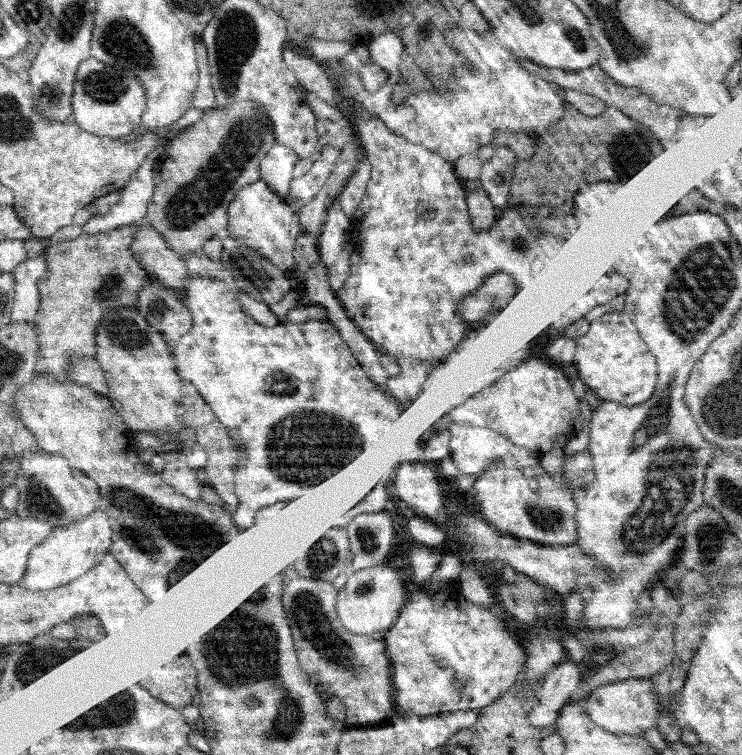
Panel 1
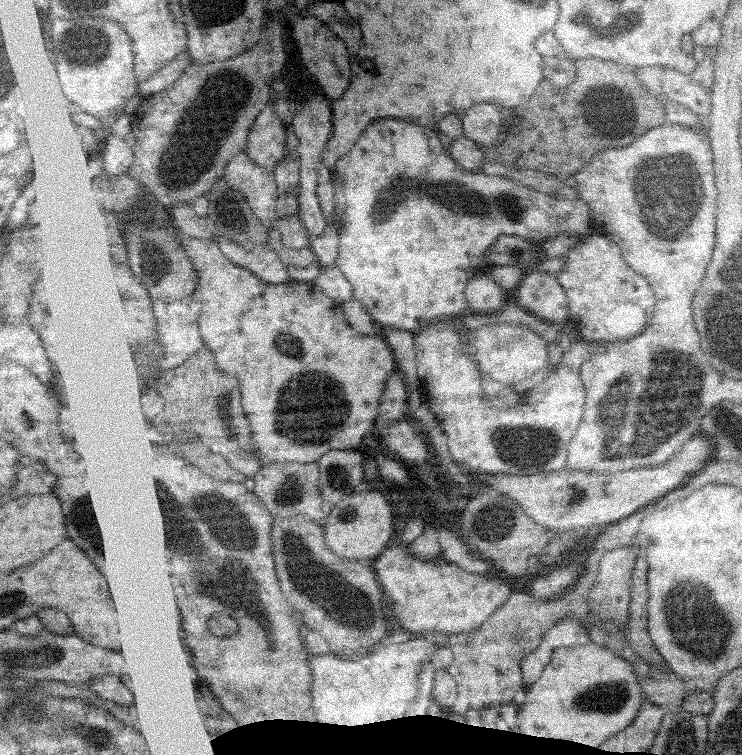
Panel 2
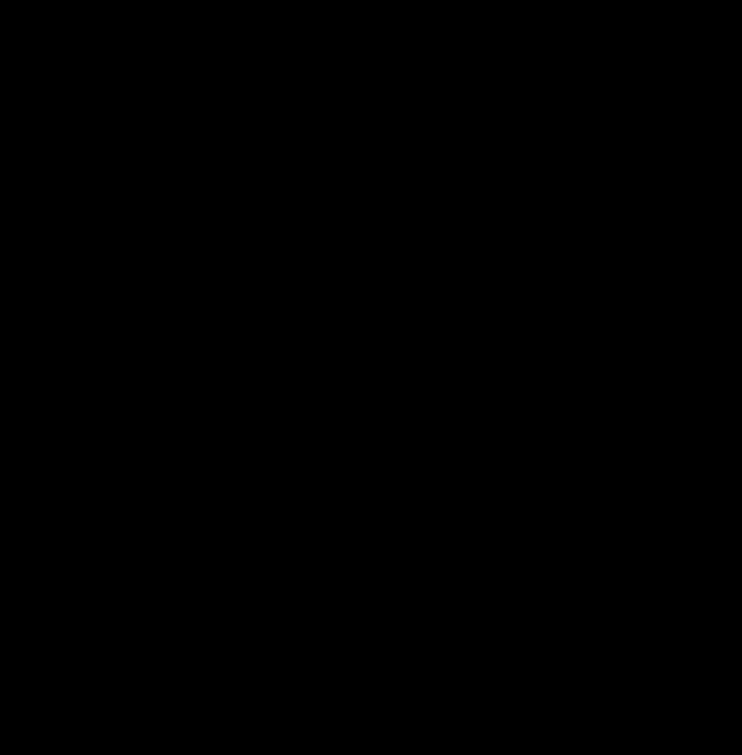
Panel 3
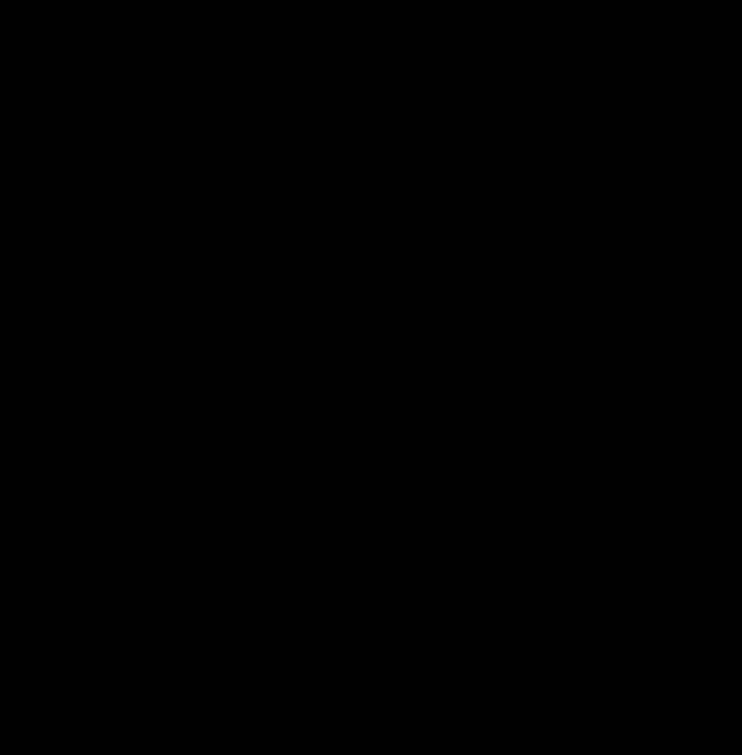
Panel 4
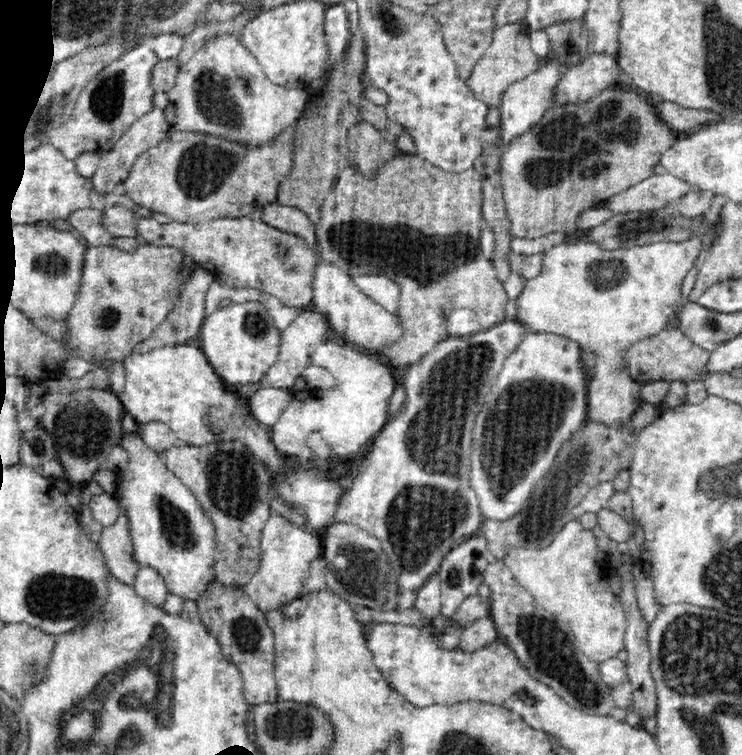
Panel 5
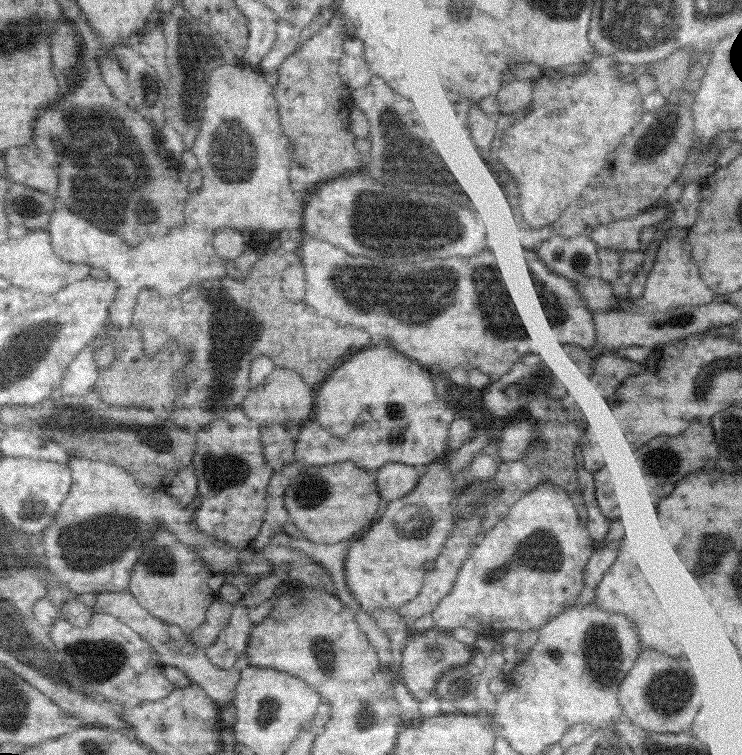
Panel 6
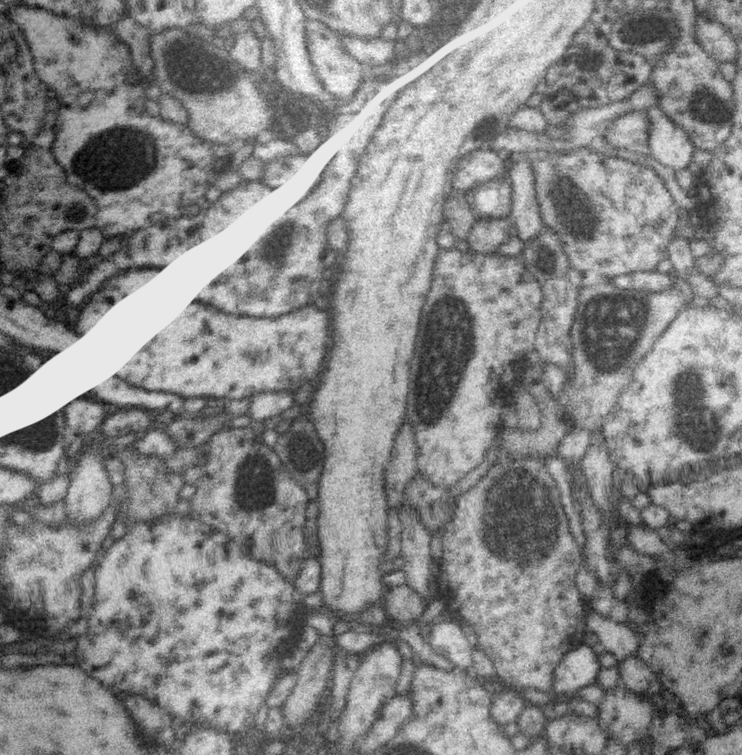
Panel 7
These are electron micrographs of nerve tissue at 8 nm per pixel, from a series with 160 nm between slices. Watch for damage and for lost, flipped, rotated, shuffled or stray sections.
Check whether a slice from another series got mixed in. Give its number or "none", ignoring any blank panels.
7

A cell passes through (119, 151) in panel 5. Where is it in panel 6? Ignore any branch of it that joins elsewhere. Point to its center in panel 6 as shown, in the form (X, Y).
(172, 644)

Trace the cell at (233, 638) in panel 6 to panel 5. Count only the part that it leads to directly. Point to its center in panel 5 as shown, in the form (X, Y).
(87, 222)

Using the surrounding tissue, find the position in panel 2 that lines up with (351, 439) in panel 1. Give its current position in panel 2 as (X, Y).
(344, 398)

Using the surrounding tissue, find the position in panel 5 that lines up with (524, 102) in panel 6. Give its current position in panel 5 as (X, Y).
(621, 538)

